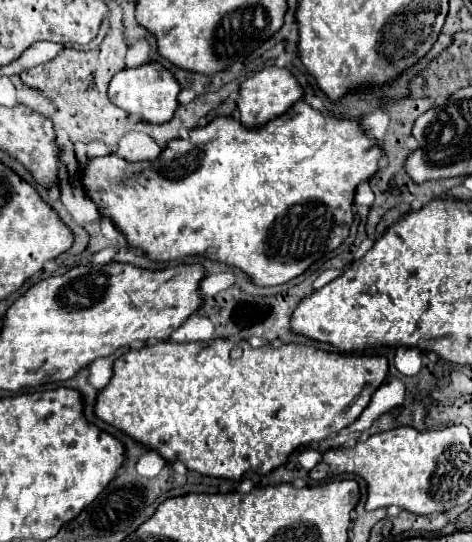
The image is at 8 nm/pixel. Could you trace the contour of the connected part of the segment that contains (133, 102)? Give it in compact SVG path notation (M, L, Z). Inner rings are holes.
M152 61L138 65L138 67L122 69L120 73L112 77L110 87L108 87L108 95L112 103L122 107L130 115L140 115L144 121L150 121L150 123L166 123L174 117L180 105L178 93L180 93L180 85L176 77L166 67L152 63Z

